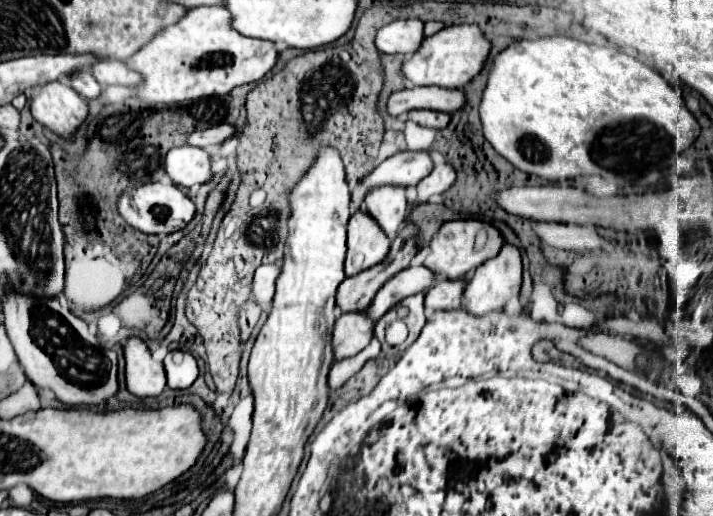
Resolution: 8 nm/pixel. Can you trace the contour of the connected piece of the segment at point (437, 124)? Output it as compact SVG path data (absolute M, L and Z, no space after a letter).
M409 111L407 119L421 125L421 127L431 127L431 129L443 129L449 123L449 113L441 113L441 111Z

